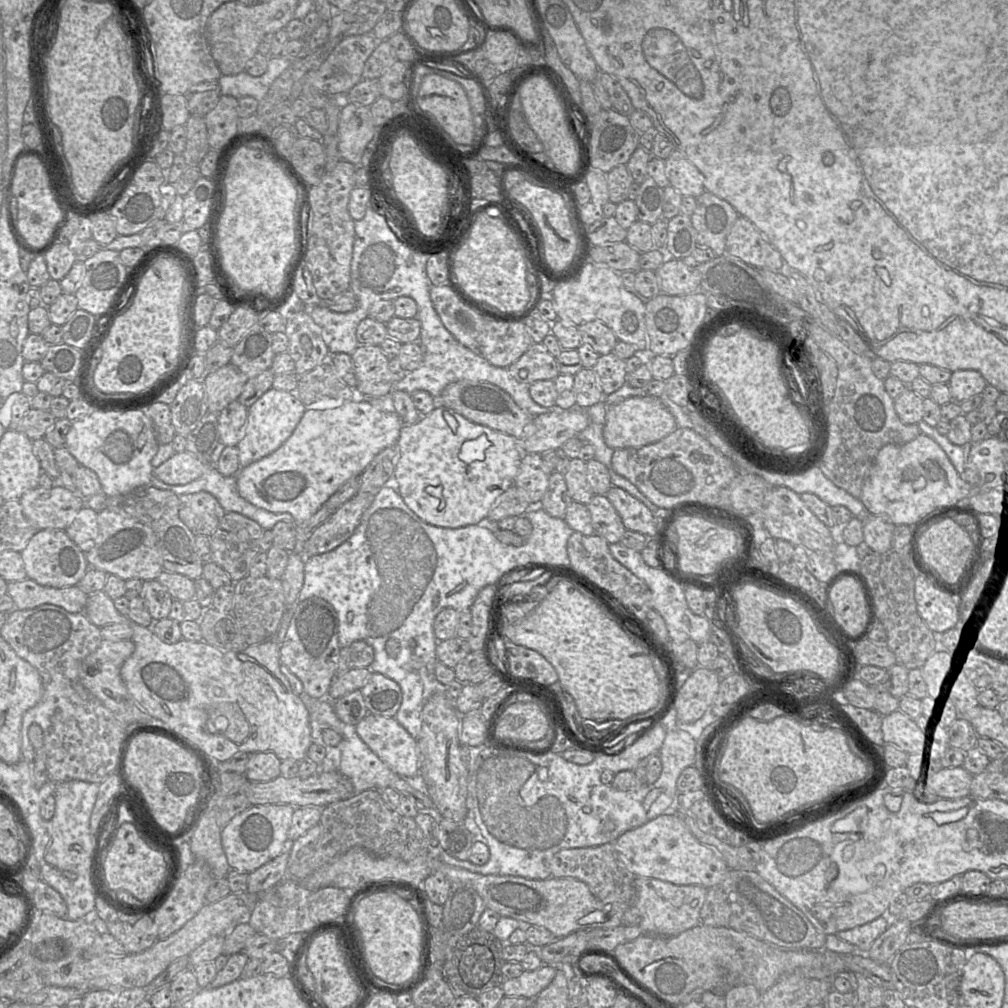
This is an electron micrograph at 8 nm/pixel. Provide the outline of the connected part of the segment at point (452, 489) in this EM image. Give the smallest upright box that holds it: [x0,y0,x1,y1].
[394,404,523,528]

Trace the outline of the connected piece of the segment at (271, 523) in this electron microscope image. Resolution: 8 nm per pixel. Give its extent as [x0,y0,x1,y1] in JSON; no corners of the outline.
[150,442,294,530]

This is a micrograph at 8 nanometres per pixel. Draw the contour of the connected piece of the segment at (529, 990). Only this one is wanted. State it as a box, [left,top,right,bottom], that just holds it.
[501,965,557,998]

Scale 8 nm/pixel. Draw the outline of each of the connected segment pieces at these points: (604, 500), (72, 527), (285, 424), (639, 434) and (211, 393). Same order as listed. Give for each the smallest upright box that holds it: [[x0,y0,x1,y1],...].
[[587,495,625,544],[65,505,98,553],[237,387,305,468],[603,396,677,449],[202,363,248,413]]

